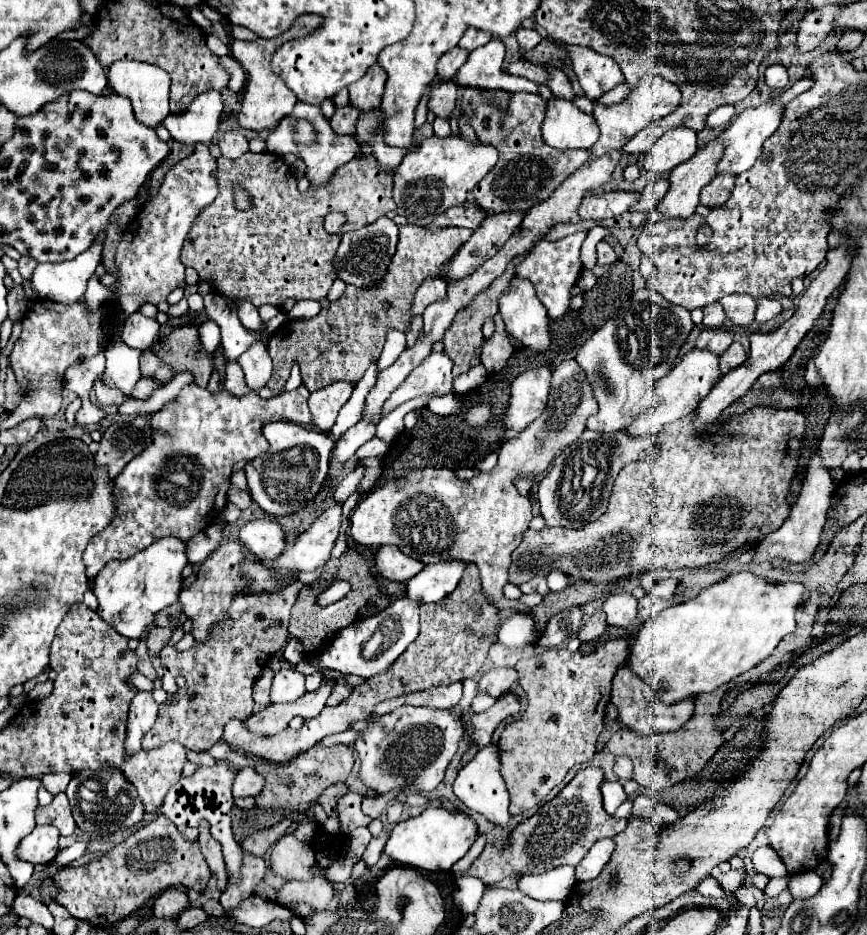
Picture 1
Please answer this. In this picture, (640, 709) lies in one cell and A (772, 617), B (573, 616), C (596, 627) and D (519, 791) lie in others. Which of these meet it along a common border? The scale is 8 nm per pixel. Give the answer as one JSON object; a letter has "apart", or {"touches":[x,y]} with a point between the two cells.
{"A":{"touches":[654,688]},"B":"apart","C":"apart","D":{"touches":[612,681]}}

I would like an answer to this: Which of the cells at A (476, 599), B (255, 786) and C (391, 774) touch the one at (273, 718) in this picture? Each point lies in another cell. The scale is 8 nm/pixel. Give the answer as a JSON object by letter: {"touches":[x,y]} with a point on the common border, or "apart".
{"A":{"touches":[259,734]},"B":"apart","C":"apart"}

